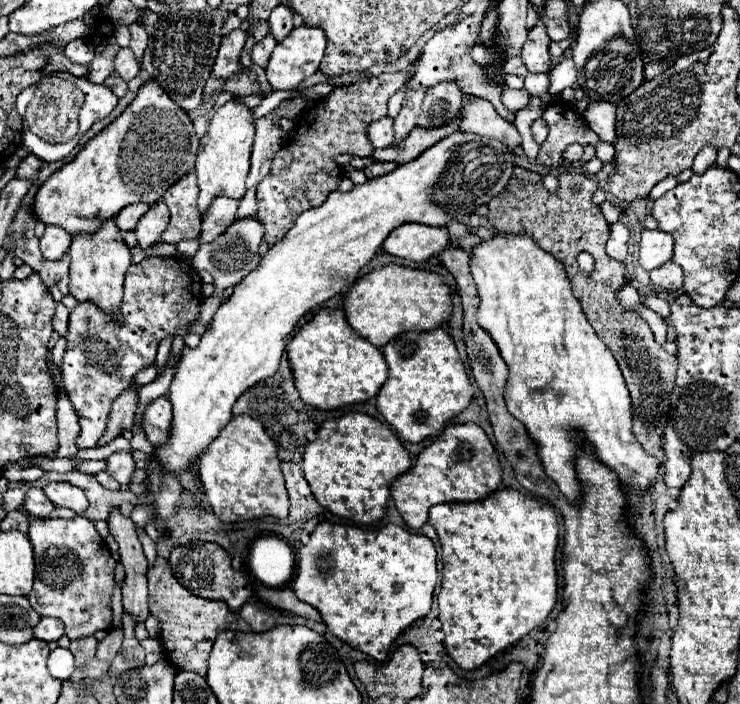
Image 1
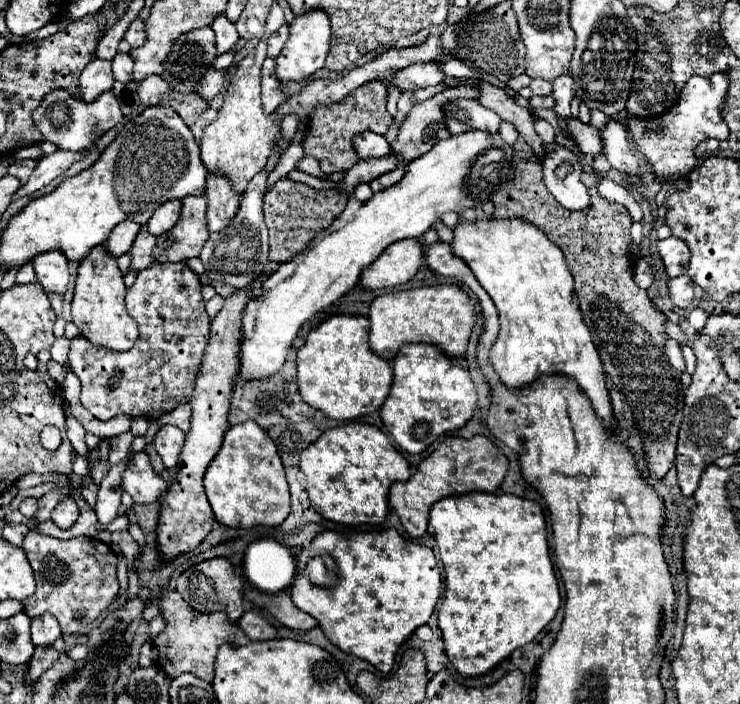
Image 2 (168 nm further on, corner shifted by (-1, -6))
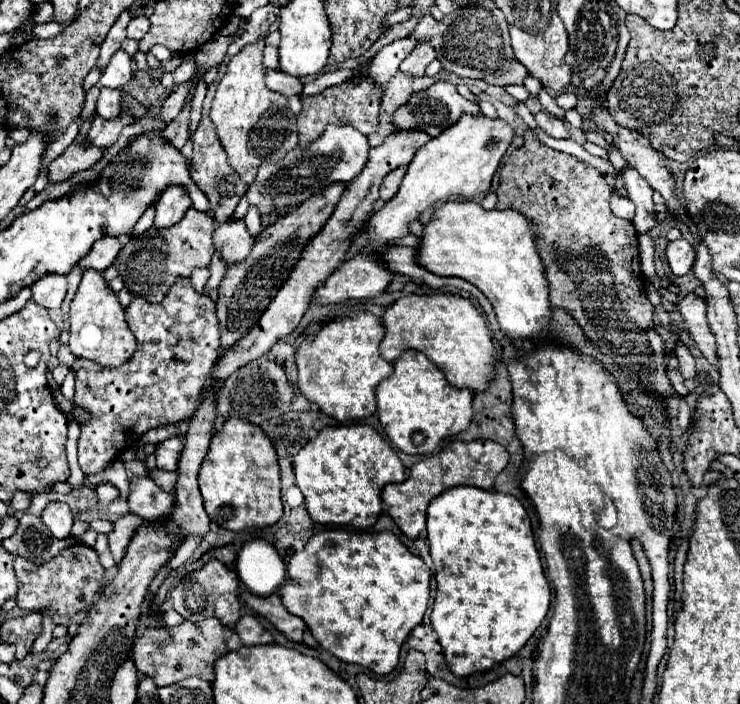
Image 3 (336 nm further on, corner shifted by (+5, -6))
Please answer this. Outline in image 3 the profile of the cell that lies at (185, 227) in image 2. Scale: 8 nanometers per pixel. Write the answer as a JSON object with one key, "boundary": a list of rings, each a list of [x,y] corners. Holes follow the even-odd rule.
{"boundary":[[[189,208],[175,226],[161,228],[159,232],[145,232],[139,238],[127,240],[115,262],[125,286],[133,294],[149,296],[149,302],[161,302],[177,276],[189,276],[195,266],[209,266],[215,252],[211,244],[213,230],[213,218],[207,212]]]}

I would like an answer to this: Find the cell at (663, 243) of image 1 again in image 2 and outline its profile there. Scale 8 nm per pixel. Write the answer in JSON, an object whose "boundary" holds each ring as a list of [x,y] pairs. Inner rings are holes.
{"boundary":[[[667,238],[667,240],[659,240],[659,254],[663,258],[663,264],[667,268],[669,276],[681,276],[687,274],[687,266],[691,260],[691,252],[689,246],[681,240],[681,238]]]}

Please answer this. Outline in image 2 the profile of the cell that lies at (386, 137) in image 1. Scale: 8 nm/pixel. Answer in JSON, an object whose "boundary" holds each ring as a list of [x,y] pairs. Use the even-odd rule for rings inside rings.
{"boundary":[[[361,132],[353,138],[353,150],[359,160],[369,160],[369,158],[383,158],[389,156],[389,142],[375,134],[375,132]]]}

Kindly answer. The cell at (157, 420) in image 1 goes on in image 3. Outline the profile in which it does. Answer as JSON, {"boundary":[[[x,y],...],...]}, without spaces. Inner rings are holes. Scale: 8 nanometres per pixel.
{"boundary":[[[171,436],[163,440],[161,444],[155,446],[155,458],[157,466],[161,470],[177,470],[177,460],[183,450],[183,438],[181,436]]]}

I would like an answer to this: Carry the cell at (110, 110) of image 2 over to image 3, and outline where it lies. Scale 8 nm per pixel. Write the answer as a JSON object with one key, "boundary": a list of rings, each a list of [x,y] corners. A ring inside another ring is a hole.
{"boundary":[[[101,88],[97,106],[99,106],[99,116],[107,116],[107,118],[117,118],[121,108],[121,90],[111,90],[111,88]]]}

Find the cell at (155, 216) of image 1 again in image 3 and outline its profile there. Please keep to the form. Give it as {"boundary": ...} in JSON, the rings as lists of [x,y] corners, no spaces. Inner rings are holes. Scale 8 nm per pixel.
{"boundary":[[[169,186],[155,204],[155,228],[169,228],[177,224],[183,214],[191,208],[191,200],[181,186]]]}

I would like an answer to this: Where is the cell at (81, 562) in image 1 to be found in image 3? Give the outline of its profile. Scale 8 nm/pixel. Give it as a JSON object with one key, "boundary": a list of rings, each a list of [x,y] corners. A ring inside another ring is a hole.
{"boundary":[[[73,544],[65,548],[57,558],[51,558],[45,564],[33,564],[27,558],[15,558],[15,572],[19,580],[17,608],[25,612],[41,614],[61,614],[73,618],[81,610],[89,610],[95,602],[95,596],[101,590],[105,568],[99,562],[95,548],[85,544]]]}

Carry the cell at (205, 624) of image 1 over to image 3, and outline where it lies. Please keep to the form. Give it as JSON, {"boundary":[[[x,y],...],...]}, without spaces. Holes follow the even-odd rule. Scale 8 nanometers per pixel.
{"boundary":[[[207,618],[201,622],[185,620],[179,626],[147,628],[133,646],[133,662],[141,674],[149,674],[157,686],[175,684],[187,676],[199,676],[207,682],[213,680],[213,662],[227,652],[239,650],[243,644],[237,634],[223,626],[217,618]]]}

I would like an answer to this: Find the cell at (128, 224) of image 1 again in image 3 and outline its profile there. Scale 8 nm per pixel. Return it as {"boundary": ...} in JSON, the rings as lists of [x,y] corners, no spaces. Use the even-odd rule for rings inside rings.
{"boundary":[[[101,238],[101,242],[95,242],[91,252],[81,258],[79,266],[81,268],[93,268],[93,270],[107,270],[115,258],[119,256],[119,250],[121,250],[121,240],[119,238]]]}

